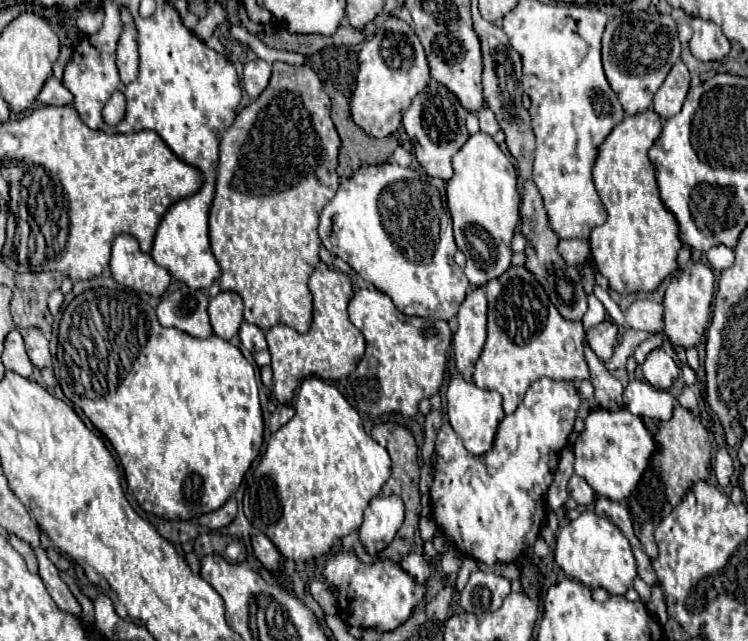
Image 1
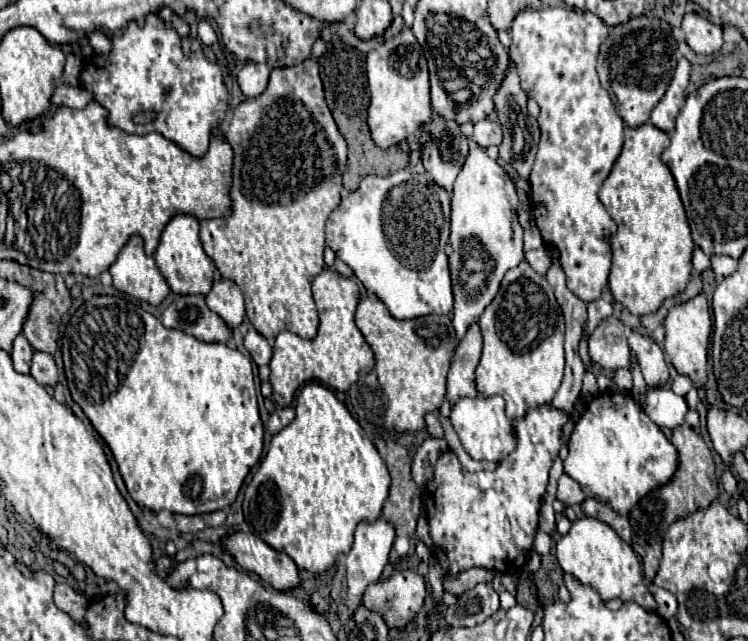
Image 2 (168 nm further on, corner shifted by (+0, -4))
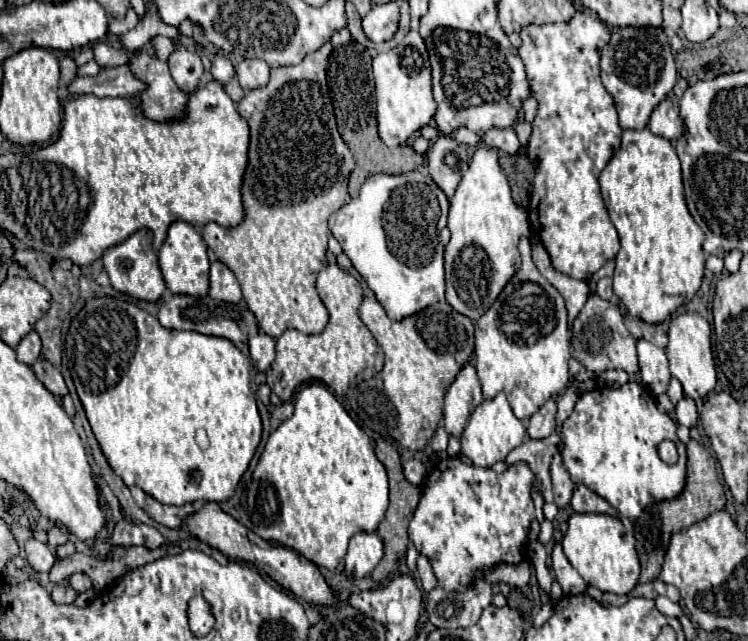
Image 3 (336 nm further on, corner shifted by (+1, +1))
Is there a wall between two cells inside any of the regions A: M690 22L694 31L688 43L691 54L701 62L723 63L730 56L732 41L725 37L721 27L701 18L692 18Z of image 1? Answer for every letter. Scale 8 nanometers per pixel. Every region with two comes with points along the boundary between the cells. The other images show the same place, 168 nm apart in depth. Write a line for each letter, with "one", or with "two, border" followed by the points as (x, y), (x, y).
A: one

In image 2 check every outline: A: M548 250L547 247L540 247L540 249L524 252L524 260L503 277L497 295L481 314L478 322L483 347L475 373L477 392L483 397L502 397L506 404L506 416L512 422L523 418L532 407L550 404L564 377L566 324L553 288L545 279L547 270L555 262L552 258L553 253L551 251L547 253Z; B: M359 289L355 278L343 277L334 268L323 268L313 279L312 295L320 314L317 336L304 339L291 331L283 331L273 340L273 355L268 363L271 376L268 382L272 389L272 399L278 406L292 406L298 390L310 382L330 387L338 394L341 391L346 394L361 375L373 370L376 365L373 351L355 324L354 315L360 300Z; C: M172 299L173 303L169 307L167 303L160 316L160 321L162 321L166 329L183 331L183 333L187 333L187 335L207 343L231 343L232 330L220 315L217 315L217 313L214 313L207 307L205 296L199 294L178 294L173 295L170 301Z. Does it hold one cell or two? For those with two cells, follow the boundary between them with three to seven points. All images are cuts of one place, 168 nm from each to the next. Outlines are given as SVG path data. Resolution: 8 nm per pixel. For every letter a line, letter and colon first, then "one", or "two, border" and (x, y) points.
A: two, border (523, 260), (534, 269), (544, 276)
B: one
C: one

